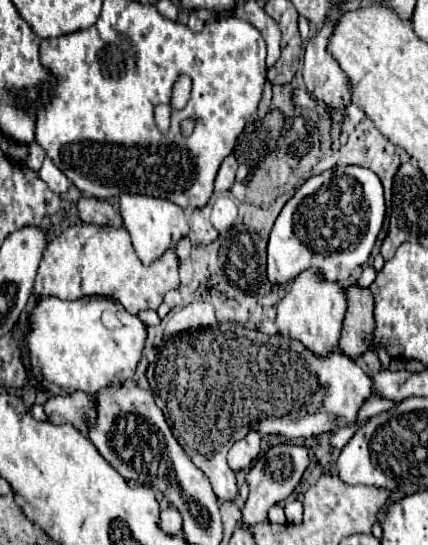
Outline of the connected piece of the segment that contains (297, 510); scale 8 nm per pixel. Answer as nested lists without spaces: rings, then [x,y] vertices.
[[[296,499],[296,501],[286,503],[284,511],[286,511],[286,519],[288,519],[288,523],[298,523],[298,521],[302,521],[302,501]]]

